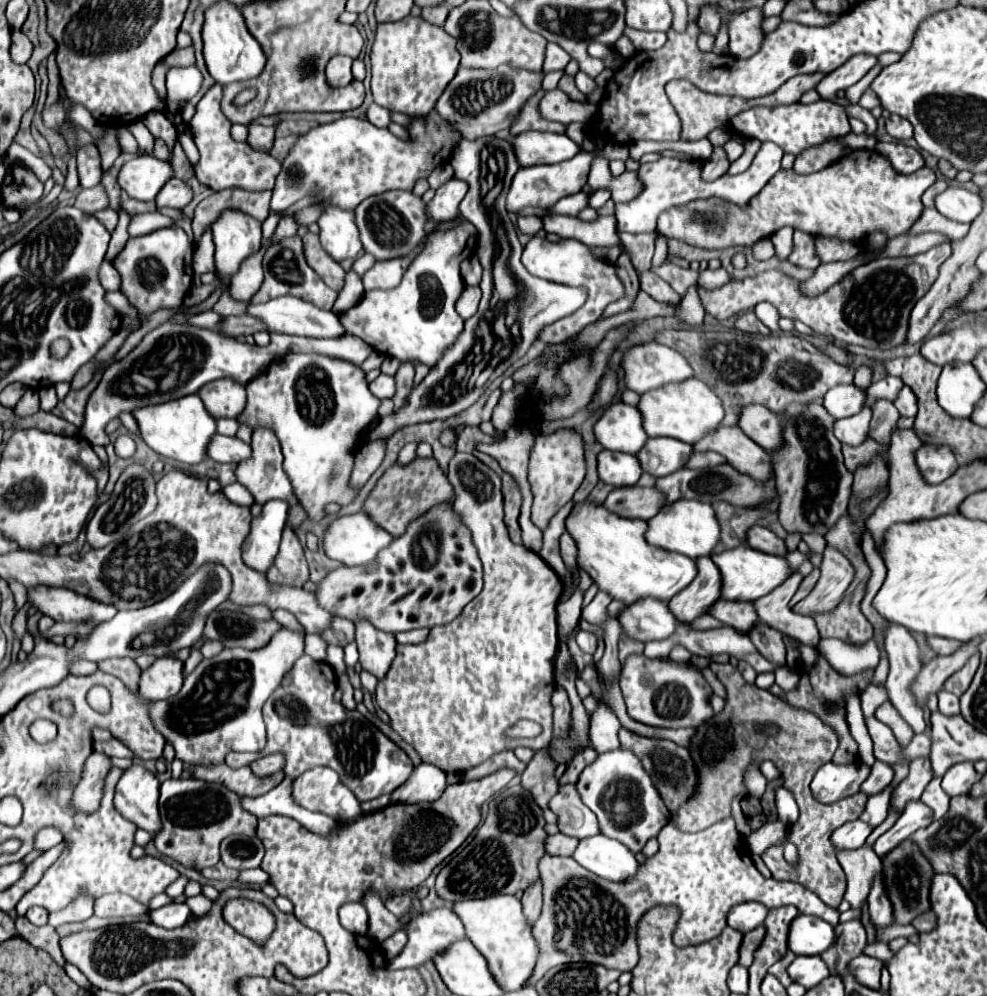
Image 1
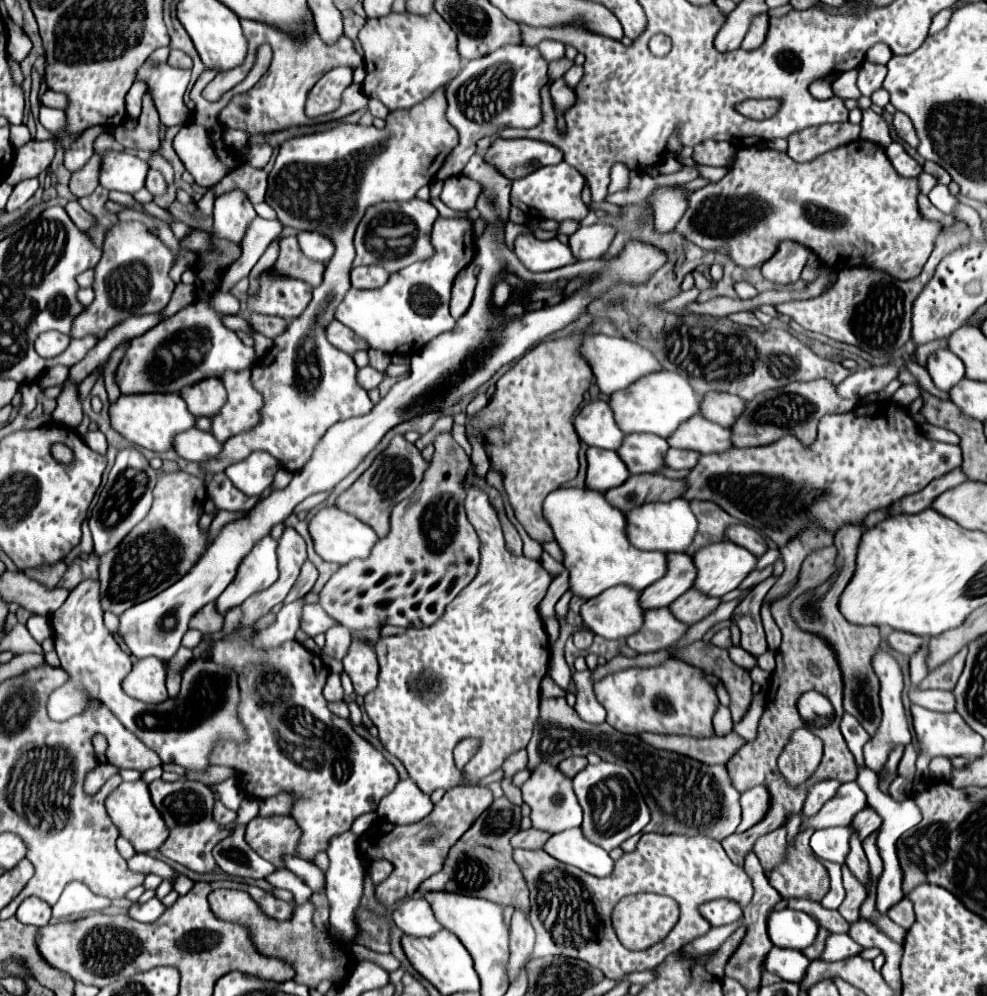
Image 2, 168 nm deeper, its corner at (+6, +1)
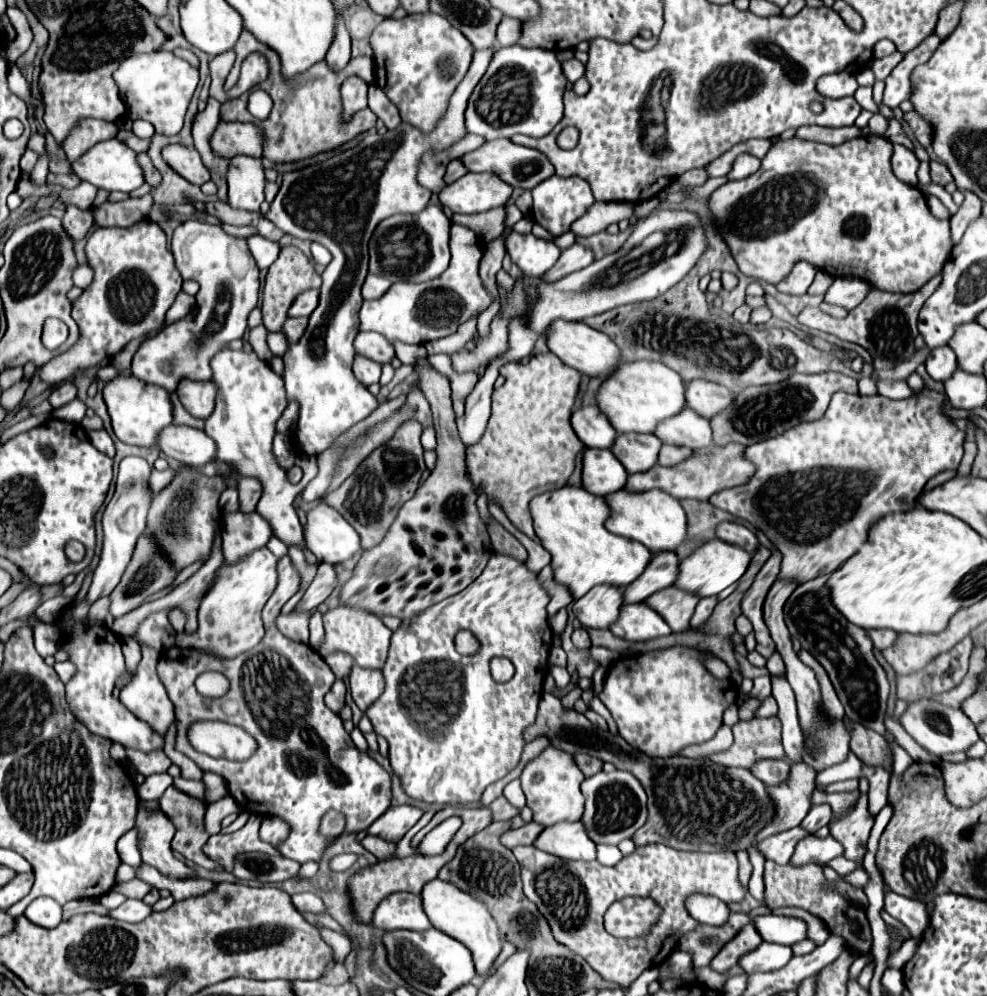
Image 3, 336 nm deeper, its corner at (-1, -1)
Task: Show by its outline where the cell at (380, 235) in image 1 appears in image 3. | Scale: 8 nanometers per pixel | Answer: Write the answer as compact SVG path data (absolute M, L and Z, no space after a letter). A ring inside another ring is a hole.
M427 204L419 214L395 214L381 220L369 240L369 272L389 278L391 282L425 282L439 276L449 266L449 218L439 206Z

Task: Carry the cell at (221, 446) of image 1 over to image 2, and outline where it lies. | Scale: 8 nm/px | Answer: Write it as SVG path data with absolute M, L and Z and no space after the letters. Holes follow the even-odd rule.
M190 428L190 430L176 434L176 438L172 440L172 450L184 460L204 462L204 460L216 456L222 450L222 444L218 444L210 432Z

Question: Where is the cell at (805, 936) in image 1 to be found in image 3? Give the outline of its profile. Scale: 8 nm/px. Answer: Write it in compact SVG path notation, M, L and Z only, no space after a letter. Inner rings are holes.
M767 914L767 916L753 918L753 922L765 942L793 946L801 940L807 940L807 924L801 918Z

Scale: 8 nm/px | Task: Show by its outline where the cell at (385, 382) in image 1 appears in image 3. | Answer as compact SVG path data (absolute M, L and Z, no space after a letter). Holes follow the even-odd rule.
M355 356L355 364L353 364L353 372L357 376L357 380L365 386L379 382L381 376L381 364L373 362L373 360L365 360L363 356Z

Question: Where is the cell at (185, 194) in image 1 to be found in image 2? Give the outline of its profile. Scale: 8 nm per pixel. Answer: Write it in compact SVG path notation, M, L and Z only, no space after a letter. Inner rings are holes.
M150 170L148 176L146 176L146 188L148 188L154 196L158 196L158 194L164 194L164 192L166 192L168 184L166 184L164 176L162 176L158 170Z

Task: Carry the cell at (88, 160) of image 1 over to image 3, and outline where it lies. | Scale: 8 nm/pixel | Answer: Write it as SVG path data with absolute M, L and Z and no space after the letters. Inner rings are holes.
M83 120L63 142L63 150L69 158L69 162L79 160L91 146L95 146L101 140L115 138L119 132L117 124L103 122L103 120Z

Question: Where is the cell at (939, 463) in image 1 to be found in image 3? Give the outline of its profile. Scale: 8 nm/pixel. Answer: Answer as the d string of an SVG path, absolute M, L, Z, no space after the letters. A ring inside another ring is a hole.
M923 390L919 396L889 400L883 396L861 396L837 392L827 414L817 422L803 422L781 436L745 448L745 458L755 466L755 474L741 486L725 488L709 502L759 528L783 554L779 578L807 582L821 574L831 574L851 558L867 540L871 526L891 514L915 508L915 498L939 472L957 470L963 458L965 432L957 430L941 414L945 394Z

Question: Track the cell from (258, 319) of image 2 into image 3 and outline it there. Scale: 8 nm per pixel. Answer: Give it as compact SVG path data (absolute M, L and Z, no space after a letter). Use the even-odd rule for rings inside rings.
M287 318L283 324L283 334L293 344L301 338L301 334L305 332L305 326L307 326L307 318Z

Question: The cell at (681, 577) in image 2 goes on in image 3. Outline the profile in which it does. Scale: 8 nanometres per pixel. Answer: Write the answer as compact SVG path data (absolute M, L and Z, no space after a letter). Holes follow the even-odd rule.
M657 552L647 570L625 588L625 604L639 604L655 592L675 584L681 560L675 552Z

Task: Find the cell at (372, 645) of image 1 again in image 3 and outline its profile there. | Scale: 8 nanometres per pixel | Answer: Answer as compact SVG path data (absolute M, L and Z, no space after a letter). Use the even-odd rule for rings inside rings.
M355 664L349 674L349 688L355 704L365 712L383 694L385 680L381 670L369 670Z

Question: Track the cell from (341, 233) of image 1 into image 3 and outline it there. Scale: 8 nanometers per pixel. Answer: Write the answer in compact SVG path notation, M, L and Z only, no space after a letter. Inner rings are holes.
M311 242L311 254L313 254L313 260L315 264L321 264L321 266L327 266L331 262L331 252L327 248L323 248L321 244L315 244Z

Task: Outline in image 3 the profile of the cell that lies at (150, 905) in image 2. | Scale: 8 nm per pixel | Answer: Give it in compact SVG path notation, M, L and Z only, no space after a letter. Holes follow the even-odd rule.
M127 900L119 908L111 910L111 916L115 920L135 922L137 924L137 922L143 922L151 912L153 912L153 908L149 904L145 904L143 900Z

